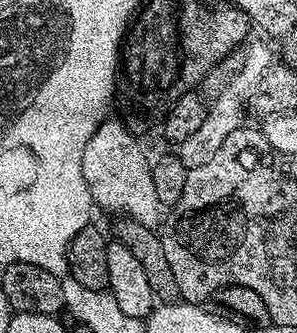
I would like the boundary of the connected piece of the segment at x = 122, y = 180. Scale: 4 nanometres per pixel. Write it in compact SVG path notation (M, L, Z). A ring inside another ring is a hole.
M107 118L102 125L88 138L88 146L84 146L84 158L82 159L82 169L86 185L90 191L90 199L95 205L98 204L106 212L116 212L119 217L135 219L136 222L143 223L144 226L154 228L163 219L164 209L160 198L156 198L156 186L152 186L151 161L146 161L146 152L138 145L139 137L135 133L127 130L126 125L118 118Z

